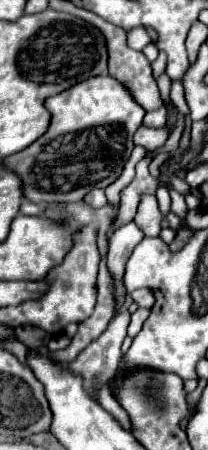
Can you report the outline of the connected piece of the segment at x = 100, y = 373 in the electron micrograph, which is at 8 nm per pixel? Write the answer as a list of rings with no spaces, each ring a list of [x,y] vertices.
[[[122,311],[114,315],[106,327],[106,331],[92,341],[70,365],[70,369],[84,377],[84,387],[94,397],[98,385],[108,383],[118,369],[122,359],[122,341],[126,337],[126,329],[130,323],[130,311]]]

